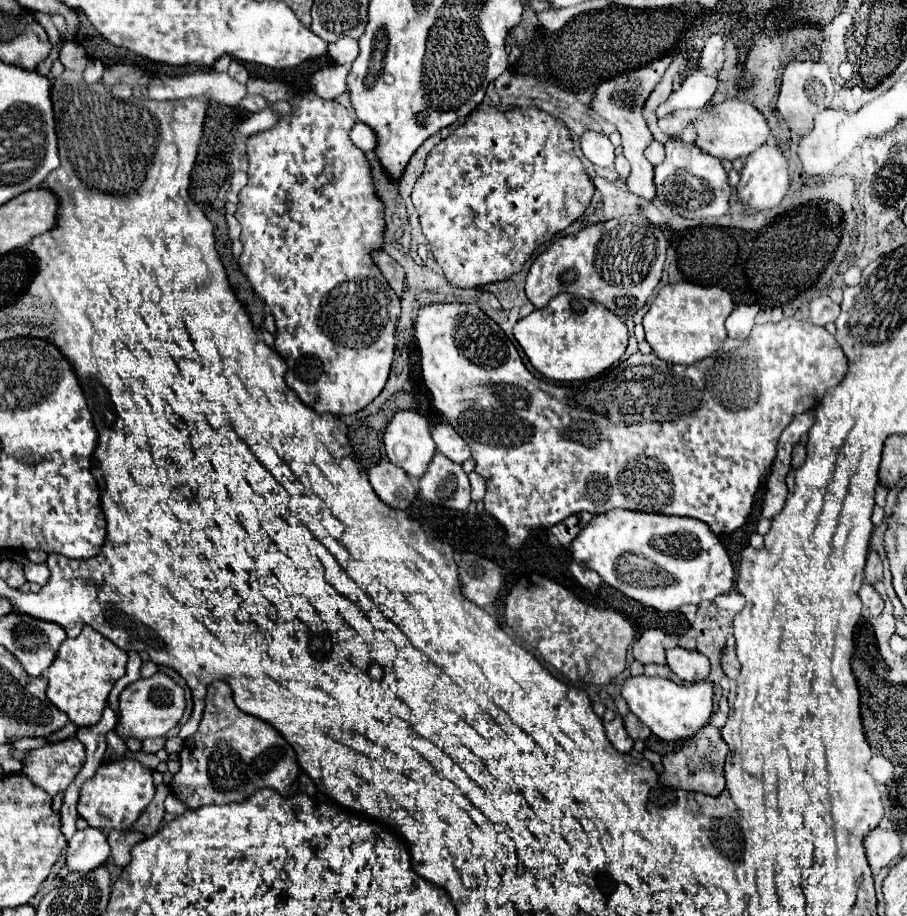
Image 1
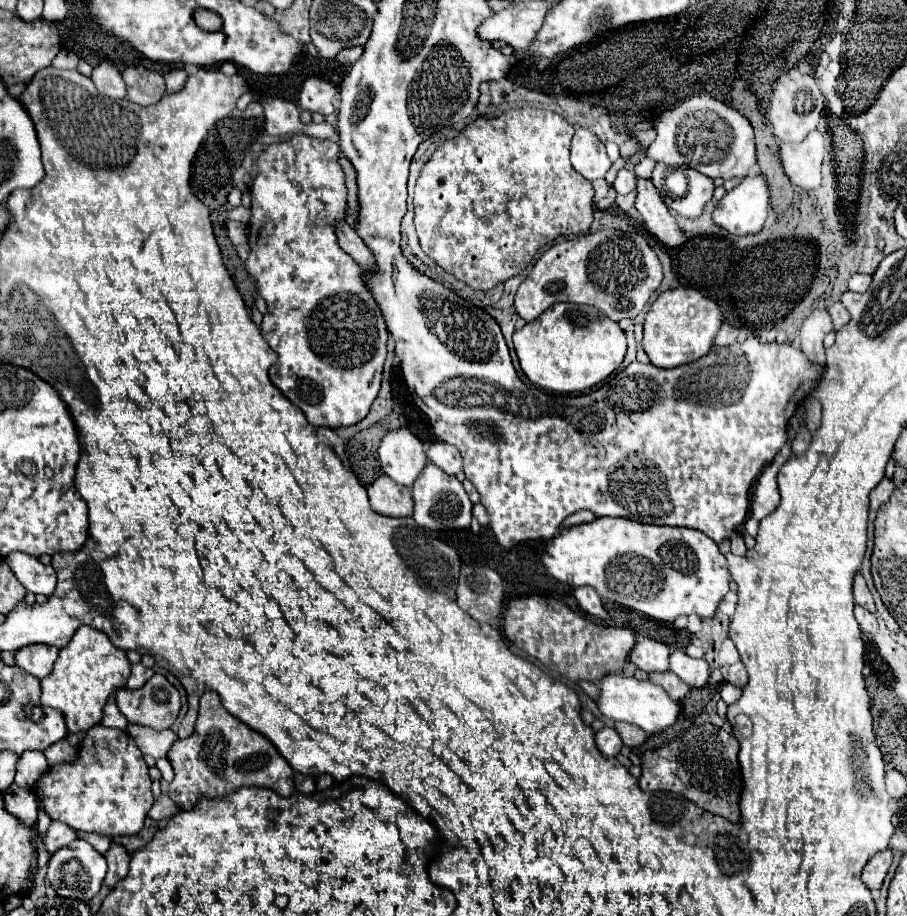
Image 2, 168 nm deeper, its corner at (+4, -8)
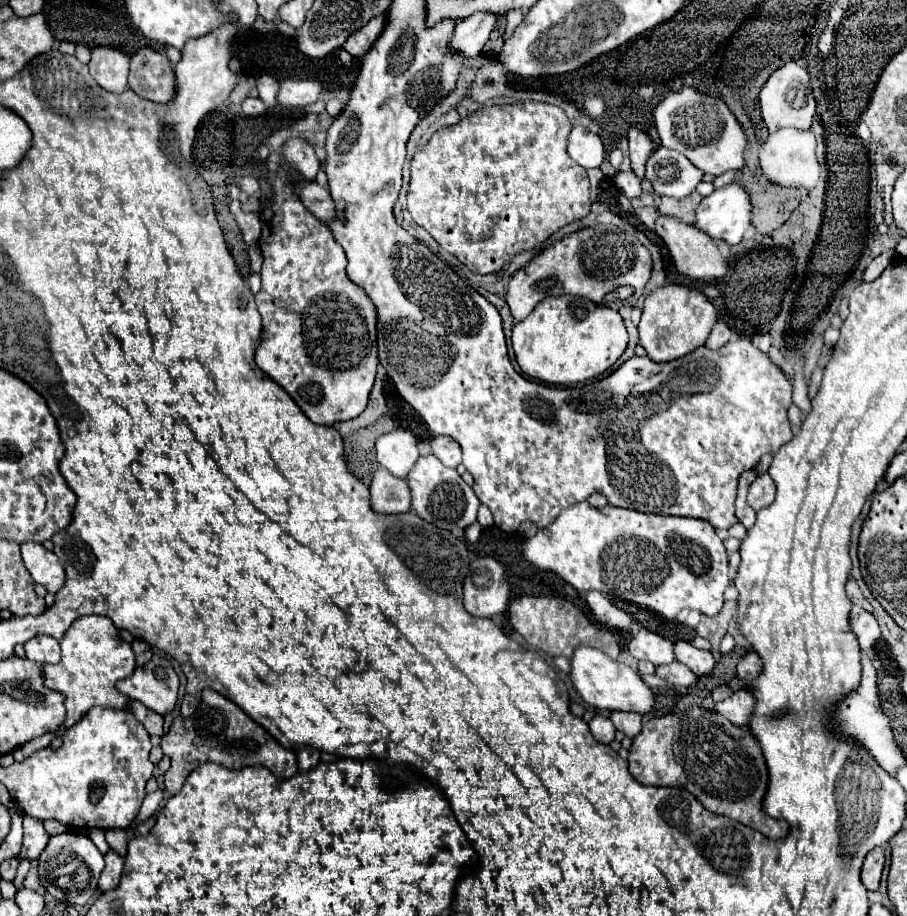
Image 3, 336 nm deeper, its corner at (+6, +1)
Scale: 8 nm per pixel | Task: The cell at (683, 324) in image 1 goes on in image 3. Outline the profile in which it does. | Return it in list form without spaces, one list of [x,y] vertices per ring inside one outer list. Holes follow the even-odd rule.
[[[667,285],[647,295],[639,321],[639,341],[649,359],[655,363],[667,363],[705,345],[715,321],[717,311],[703,293],[683,285]]]

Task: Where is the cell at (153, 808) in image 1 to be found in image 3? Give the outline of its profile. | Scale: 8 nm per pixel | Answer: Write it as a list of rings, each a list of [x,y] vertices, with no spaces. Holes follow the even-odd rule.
[[[123,829],[123,831],[105,831],[105,837],[107,837],[109,847],[111,847],[115,853],[119,853],[121,857],[125,857],[125,853],[127,853],[127,841],[129,841],[127,831],[125,831],[125,829]]]

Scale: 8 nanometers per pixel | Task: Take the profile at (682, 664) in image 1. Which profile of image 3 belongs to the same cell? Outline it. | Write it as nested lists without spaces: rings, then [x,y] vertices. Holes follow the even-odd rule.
[[[687,641],[675,643],[675,657],[683,665],[687,665],[695,675],[709,675],[715,667],[715,659],[713,659],[711,651],[697,649]]]

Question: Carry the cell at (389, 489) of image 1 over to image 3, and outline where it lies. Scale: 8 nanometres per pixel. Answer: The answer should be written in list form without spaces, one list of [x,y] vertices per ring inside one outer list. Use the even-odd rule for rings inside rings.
[[[379,469],[371,481],[371,509],[375,513],[397,515],[407,513],[411,507],[409,485],[405,479],[391,475],[387,469]]]

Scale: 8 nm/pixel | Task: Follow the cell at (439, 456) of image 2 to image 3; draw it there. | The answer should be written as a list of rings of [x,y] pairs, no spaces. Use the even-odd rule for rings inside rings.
[[[433,437],[431,449],[433,449],[433,455],[447,467],[457,467],[461,463],[461,449],[457,441],[449,437]]]

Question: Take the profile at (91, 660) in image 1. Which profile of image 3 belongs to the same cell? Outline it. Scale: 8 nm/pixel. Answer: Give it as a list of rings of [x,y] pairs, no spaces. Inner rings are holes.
[[[87,615],[65,631],[61,639],[61,661],[57,665],[45,665],[45,687],[65,695],[65,727],[71,727],[93,705],[127,709],[129,697],[121,695],[115,683],[129,677],[133,671],[135,653],[131,645],[119,637],[115,625],[101,615]]]

